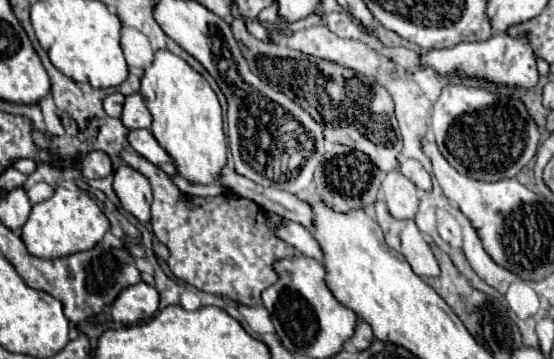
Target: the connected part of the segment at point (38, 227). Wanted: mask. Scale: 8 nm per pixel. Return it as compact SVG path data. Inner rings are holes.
M55 187L49 199L33 205L29 219L21 229L21 239L31 255L41 259L57 259L93 249L105 237L107 231L109 231L107 217L85 191Z

